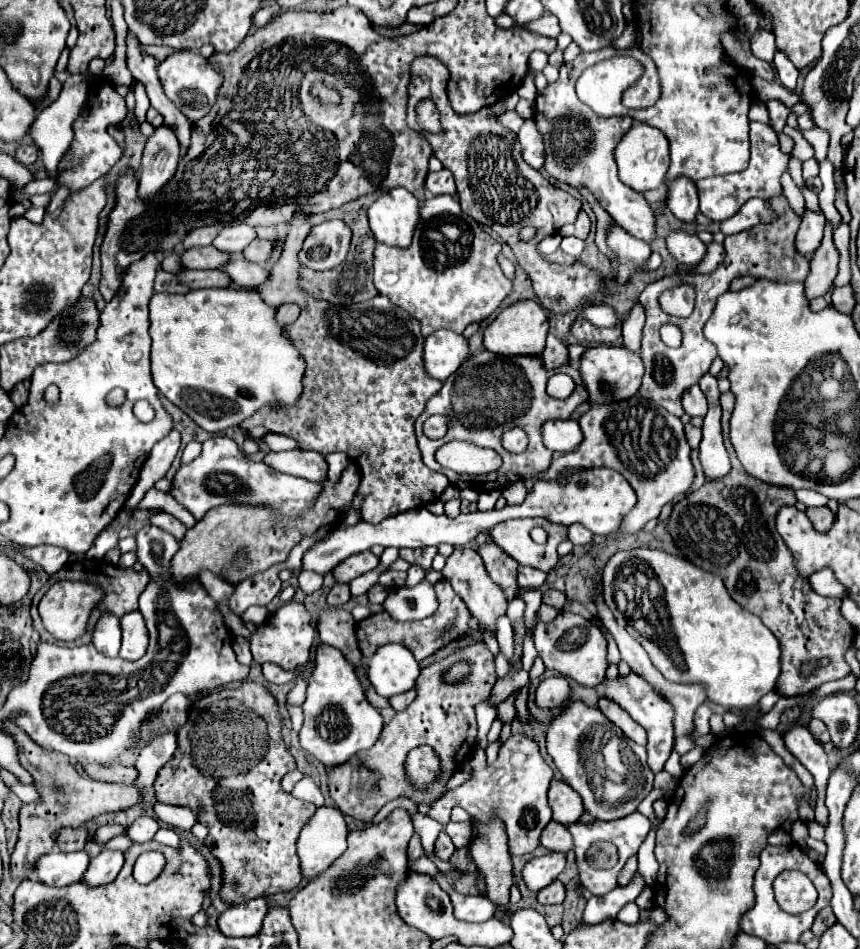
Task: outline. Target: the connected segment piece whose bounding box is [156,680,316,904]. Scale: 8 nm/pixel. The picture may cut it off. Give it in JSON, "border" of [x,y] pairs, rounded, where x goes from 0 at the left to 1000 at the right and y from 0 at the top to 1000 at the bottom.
{"border":[[[284,717],[277,725],[244,729],[226,740],[221,754],[216,763],[207,767],[205,778],[207,788],[200,801],[193,803],[181,818],[181,839],[184,845],[191,847],[221,849],[233,854],[230,864],[244,872],[237,889],[247,896],[260,915],[256,944],[265,953],[279,953],[300,944],[342,938],[351,929],[344,885],[356,864],[360,864],[360,860],[367,856],[367,849],[340,841],[326,828],[330,816],[344,809],[344,801],[330,784],[328,754],[319,733],[295,717]]]}

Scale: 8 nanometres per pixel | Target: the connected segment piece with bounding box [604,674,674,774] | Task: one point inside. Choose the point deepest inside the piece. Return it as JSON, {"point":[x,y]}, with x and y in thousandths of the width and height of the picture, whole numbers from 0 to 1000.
{"point":[758,750]}

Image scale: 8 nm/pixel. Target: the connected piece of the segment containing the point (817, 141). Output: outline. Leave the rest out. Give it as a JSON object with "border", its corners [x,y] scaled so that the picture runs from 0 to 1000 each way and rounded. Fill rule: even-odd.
{"border":[[[948,133],[942,137],[931,137],[935,145],[945,154],[948,158],[948,168],[953,172],[962,168],[962,159],[964,155],[964,141]]]}

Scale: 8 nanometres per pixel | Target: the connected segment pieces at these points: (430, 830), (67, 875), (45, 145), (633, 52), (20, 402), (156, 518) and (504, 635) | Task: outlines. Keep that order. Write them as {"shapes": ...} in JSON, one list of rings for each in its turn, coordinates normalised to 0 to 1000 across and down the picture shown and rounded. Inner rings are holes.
{"shapes":[[[[488,856],[479,858],[479,868],[481,868],[481,879],[486,879],[486,883],[488,883],[493,902],[500,902],[505,898],[505,885],[507,885],[509,877],[516,875],[516,870]]],[[[65,896],[44,906],[42,925],[58,934],[74,934],[74,932],[93,929],[102,910],[105,910],[105,902],[100,896],[93,896],[93,898]]],[[[107,76],[81,80],[81,82],[74,86],[74,91],[72,91],[70,101],[67,101],[58,112],[53,112],[53,114],[44,120],[42,129],[40,129],[37,135],[35,135],[35,143],[37,143],[37,148],[42,150],[42,154],[49,158],[49,166],[51,166],[51,173],[53,173],[58,185],[65,183],[67,171],[72,169],[72,164],[77,162],[77,158],[81,156],[81,152],[84,152],[84,148],[86,148],[86,145],[84,145],[84,143],[86,143],[84,131],[86,131],[86,126],[91,124],[91,118],[95,118],[95,114],[100,112],[100,105],[102,105],[102,84],[105,84],[105,82],[109,82]]],[[[743,48],[728,51],[723,57],[735,59],[749,70],[749,78],[730,93],[723,102],[723,109],[729,114],[751,114],[758,112],[760,105],[767,101],[767,89],[765,89],[765,76],[763,68],[752,57],[749,57]]],[[[35,400],[16,407],[16,411],[12,413],[12,419],[16,421],[19,430],[26,430],[26,428],[30,426],[30,421],[33,421],[33,411],[35,411]]],[[[184,540],[184,542],[179,542],[179,544],[174,546],[174,550],[181,552],[181,554],[186,554],[186,556],[193,558],[193,561],[200,561],[200,565],[205,565],[205,569],[212,569],[214,563],[216,563],[216,554],[214,554],[207,546],[202,546],[200,542]]],[[[584,649],[584,651],[579,653],[577,674],[579,674],[579,679],[581,679],[584,689],[586,689],[588,695],[593,698],[593,693],[598,691],[598,664],[595,664],[595,658],[593,658],[593,651],[591,651],[591,649]]]]}

